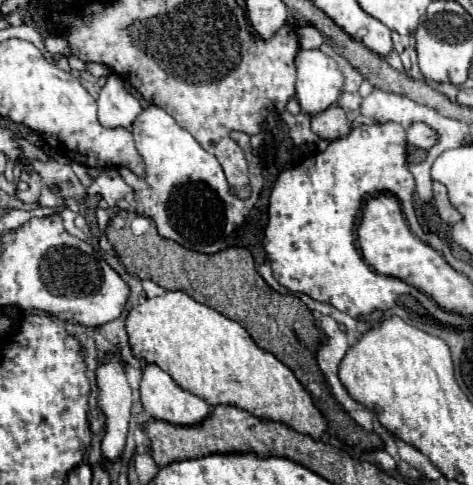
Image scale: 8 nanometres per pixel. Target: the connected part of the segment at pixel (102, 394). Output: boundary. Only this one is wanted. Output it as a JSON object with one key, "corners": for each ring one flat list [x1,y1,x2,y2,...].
{"corners":[[116,358,100,364,96,370,98,380,98,404,106,414,106,436,102,440,102,452,108,460,120,458,126,442,130,408,132,408,132,388,126,382,126,366,118,364]]}

